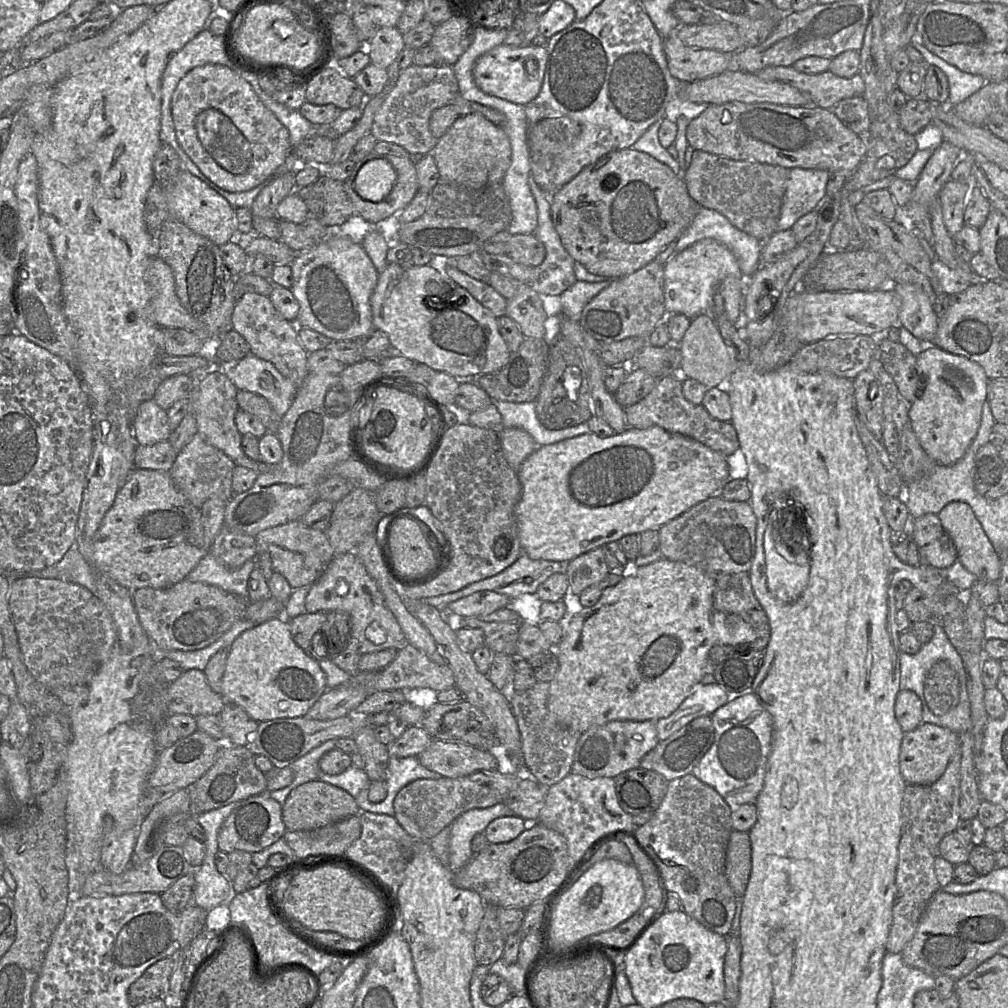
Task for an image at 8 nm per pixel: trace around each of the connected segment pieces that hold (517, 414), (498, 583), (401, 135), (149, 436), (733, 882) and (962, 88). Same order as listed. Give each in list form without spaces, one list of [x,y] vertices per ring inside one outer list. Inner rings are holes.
[[[492,401],[502,417],[504,428],[519,428],[526,431],[539,445],[554,444],[590,432],[588,423],[563,430],[548,430],[539,422],[535,412],[535,402],[515,403]]]
[[[522,552],[512,565],[494,576],[474,582],[456,592],[429,597],[423,601],[439,611],[447,612],[447,606],[451,602],[483,590],[495,591],[514,599],[523,594],[536,593],[539,585],[556,573],[565,573],[563,563],[532,560]]]
[[[410,65],[399,75],[394,87],[374,116],[371,133],[377,141],[395,143],[414,155],[431,154],[438,139],[429,129],[434,110],[448,105],[459,94],[459,87],[449,65]]]
[[[153,399],[142,402],[133,419],[133,433],[138,445],[152,445],[168,440],[172,430],[167,411]]]
[[[733,830],[726,848],[725,874],[737,898],[743,898],[751,873],[751,841],[748,832]]]
[[[917,31],[910,44],[922,54],[928,65],[935,65],[946,74],[949,83],[948,104],[951,106],[964,101],[987,82],[983,76],[964,72],[932,53],[921,43]]]

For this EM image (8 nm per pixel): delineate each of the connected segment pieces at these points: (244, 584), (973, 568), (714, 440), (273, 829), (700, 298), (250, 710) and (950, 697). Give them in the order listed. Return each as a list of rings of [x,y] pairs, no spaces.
[[[208,553],[185,577],[185,580],[217,586],[247,601],[248,579],[254,568],[255,560],[248,560],[237,569],[228,569],[220,564],[212,553]]]
[[[951,502],[947,504],[938,514],[941,524],[947,534],[953,541],[957,550],[957,560],[972,574],[978,577],[978,580],[997,581],[1001,573],[1001,560],[990,540],[988,539],[982,525],[977,520],[971,507],[964,502]]]
[[[680,374],[663,377],[658,380],[653,390],[641,401],[624,408],[628,428],[644,430],[658,426],[668,432],[680,434],[702,443],[724,456],[732,455],[739,448],[737,432],[730,421],[712,417],[702,404],[693,404],[683,395]]]
[[[264,792],[240,801],[239,806],[224,820],[218,832],[218,848],[227,854],[234,850],[243,850],[252,854],[277,842],[286,831],[282,820],[282,805],[272,799],[268,792]]]
[[[711,238],[695,242],[682,252],[675,253],[664,265],[664,297],[668,315],[683,314],[690,319],[710,314],[717,285],[726,277],[745,277],[734,254]]]
[[[273,617],[241,633],[228,649],[225,670],[221,680],[221,696],[226,702],[240,706],[257,723],[303,717],[327,690],[326,675],[317,661],[298,647],[290,634],[285,617]]]
[[[945,660],[935,662],[924,678],[924,698],[930,711],[942,716],[959,701],[959,680],[956,671]]]

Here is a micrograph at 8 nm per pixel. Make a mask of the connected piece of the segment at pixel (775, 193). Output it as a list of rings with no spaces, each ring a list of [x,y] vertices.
[[[695,150],[684,174],[689,195],[699,205],[724,215],[737,229],[766,241],[777,231],[777,222],[790,169],[746,160],[733,160]]]

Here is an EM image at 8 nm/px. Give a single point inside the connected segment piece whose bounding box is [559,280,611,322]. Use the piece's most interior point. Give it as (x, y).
(573, 300)

